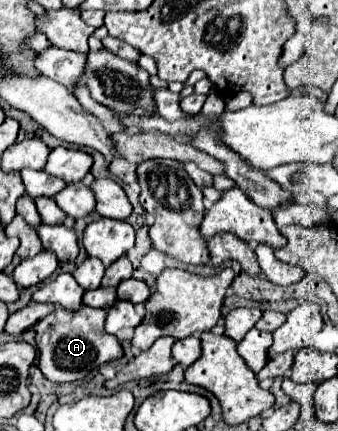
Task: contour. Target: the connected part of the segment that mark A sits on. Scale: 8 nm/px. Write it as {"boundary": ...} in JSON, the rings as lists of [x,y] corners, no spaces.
{"boundary":[[[61,304],[55,306],[55,312],[45,316],[35,326],[35,340],[39,350],[39,368],[51,382],[75,382],[91,374],[105,362],[117,360],[123,356],[123,348],[119,340],[103,330],[105,324],[105,310],[81,306],[77,312],[63,308]]]}

